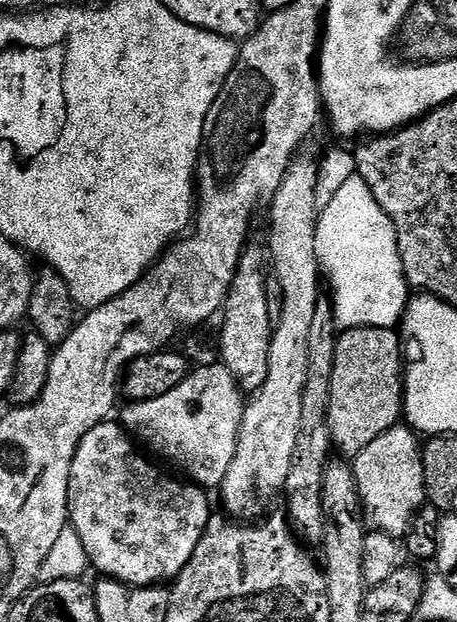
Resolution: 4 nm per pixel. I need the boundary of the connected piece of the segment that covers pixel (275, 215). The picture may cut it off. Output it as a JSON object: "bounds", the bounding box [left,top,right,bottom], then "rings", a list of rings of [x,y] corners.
{"bounds":[219,158,321,522],"rings":[[[297,158],[286,170],[281,187],[269,203],[271,224],[267,251],[272,275],[279,280],[283,291],[283,312],[272,329],[265,384],[254,391],[246,403],[235,454],[219,487],[224,511],[232,519],[243,522],[256,519],[253,517],[263,504],[283,490],[301,426],[302,397],[309,368],[310,325],[321,296],[316,200],[319,166],[315,160],[302,158]]]}

